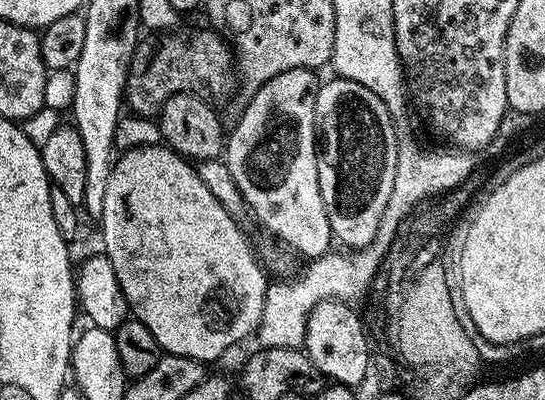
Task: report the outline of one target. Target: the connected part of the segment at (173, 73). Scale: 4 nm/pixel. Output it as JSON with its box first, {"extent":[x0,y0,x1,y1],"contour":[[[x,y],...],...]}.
{"extent":[125,28,233,116],"contour":[[[182,28],[172,29],[158,35],[156,42],[147,43],[140,41],[135,47],[135,55],[131,61],[131,67],[127,72],[127,86],[125,89],[125,102],[136,115],[155,116],[165,104],[165,100],[171,94],[193,93],[199,98],[216,100],[223,94],[227,81],[233,78],[233,51],[225,41],[223,35],[216,34],[210,28],[195,30],[192,34],[186,34]]]}

